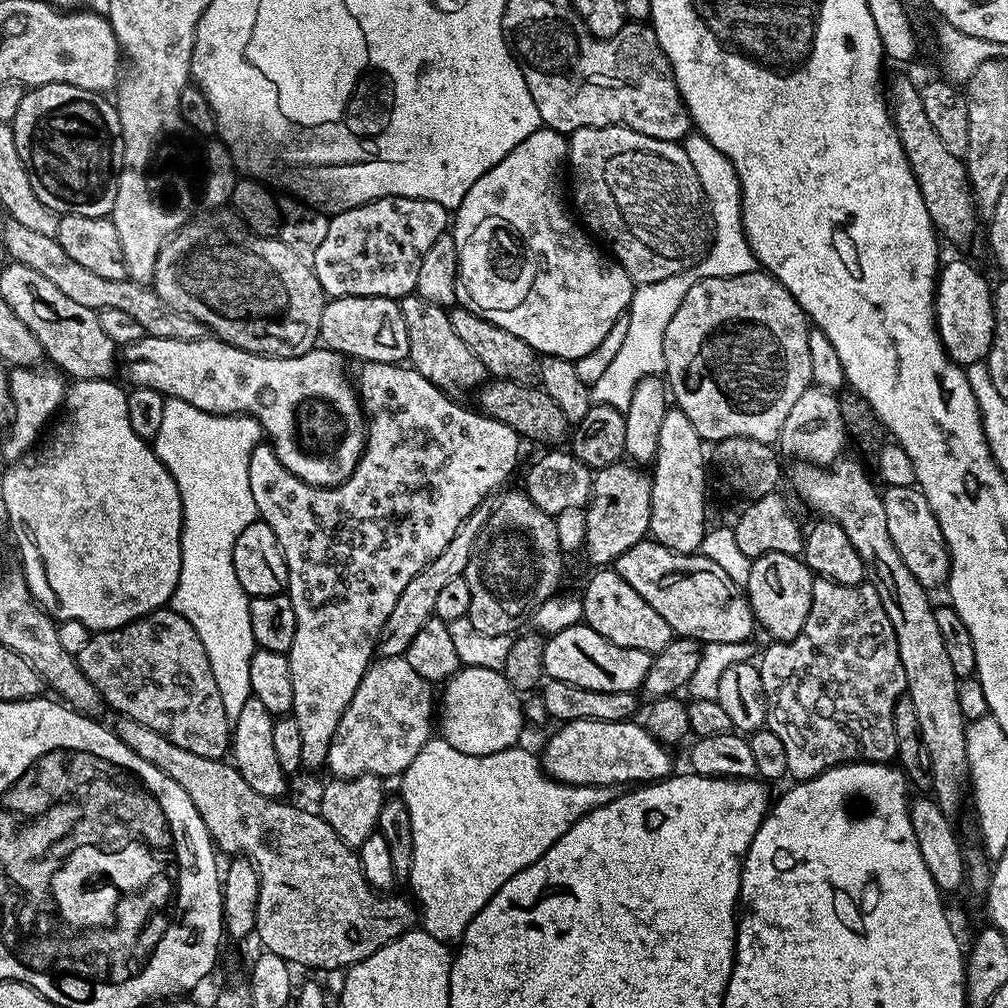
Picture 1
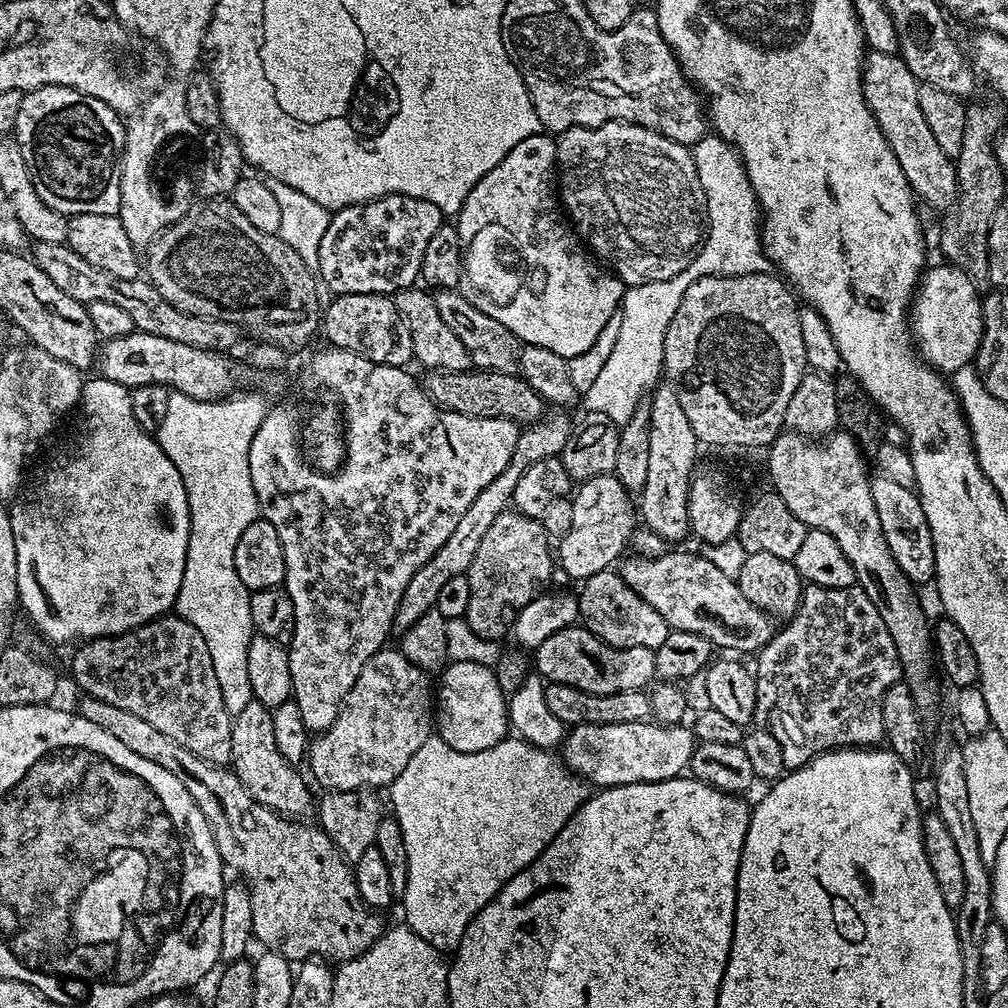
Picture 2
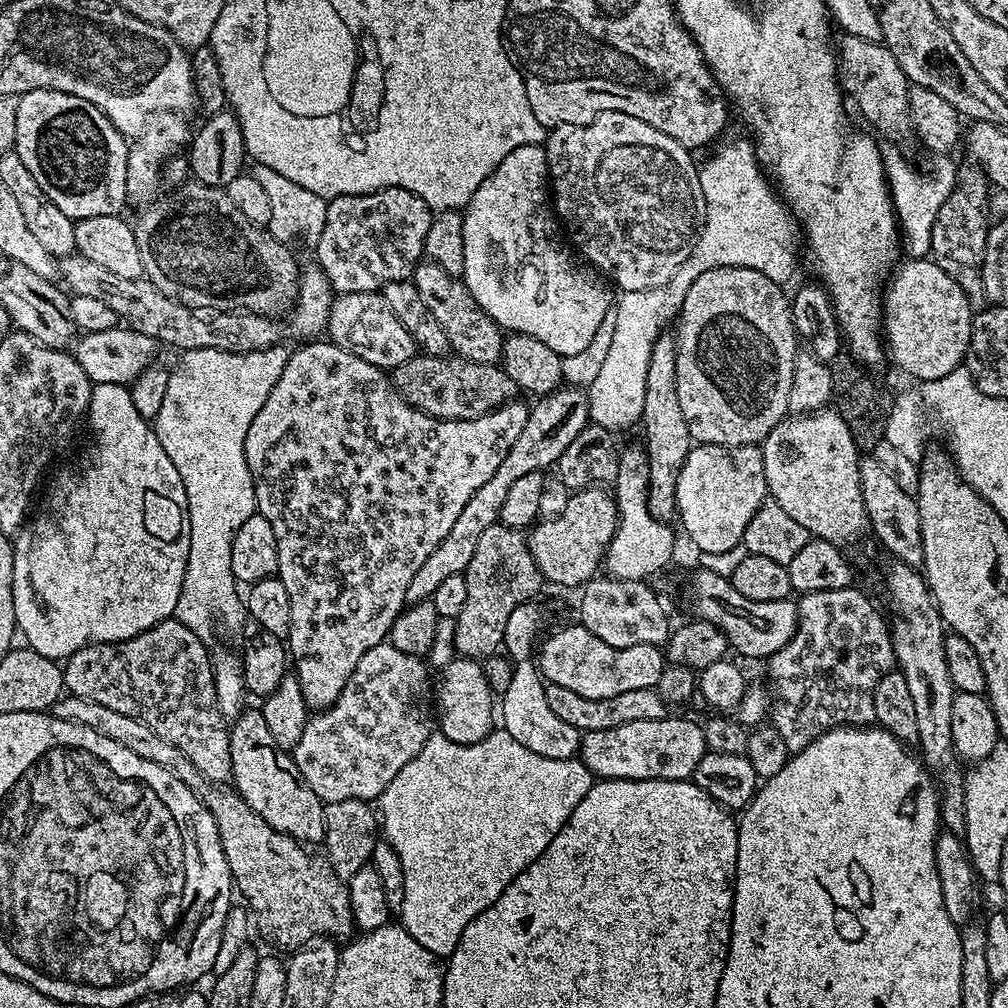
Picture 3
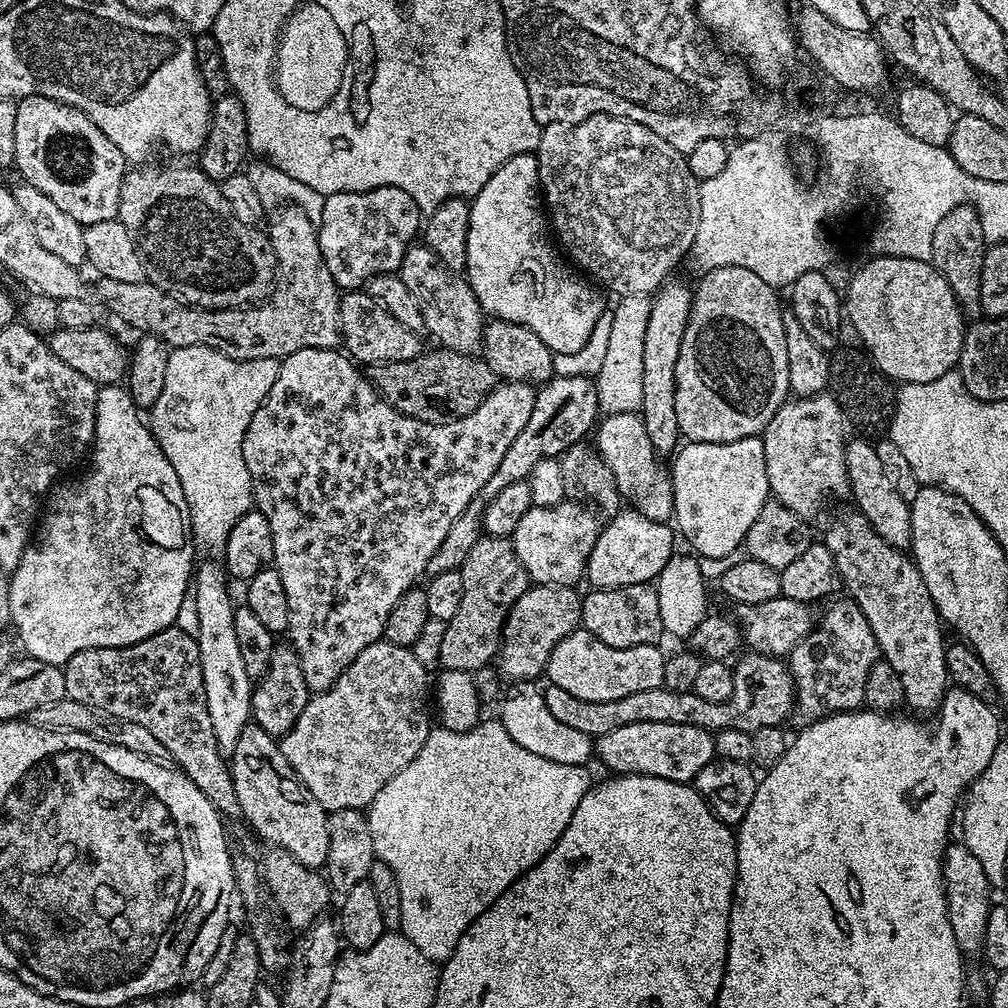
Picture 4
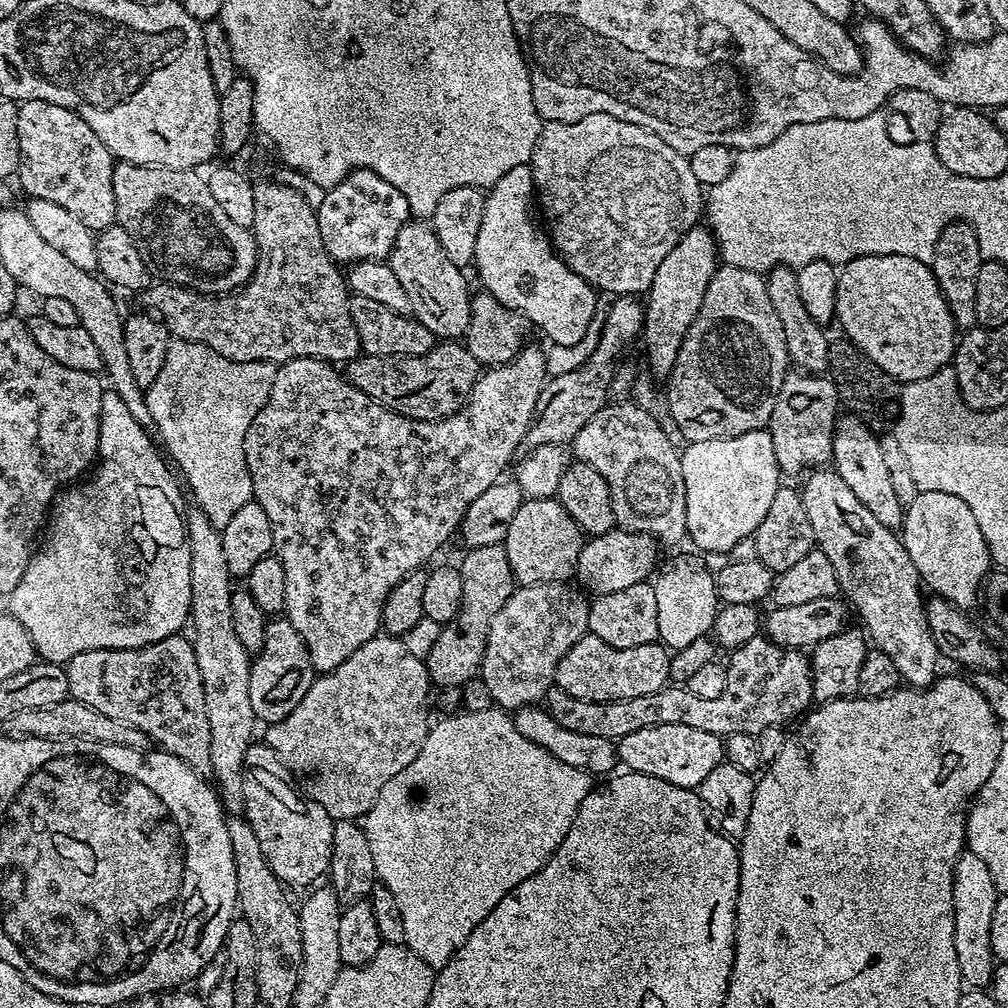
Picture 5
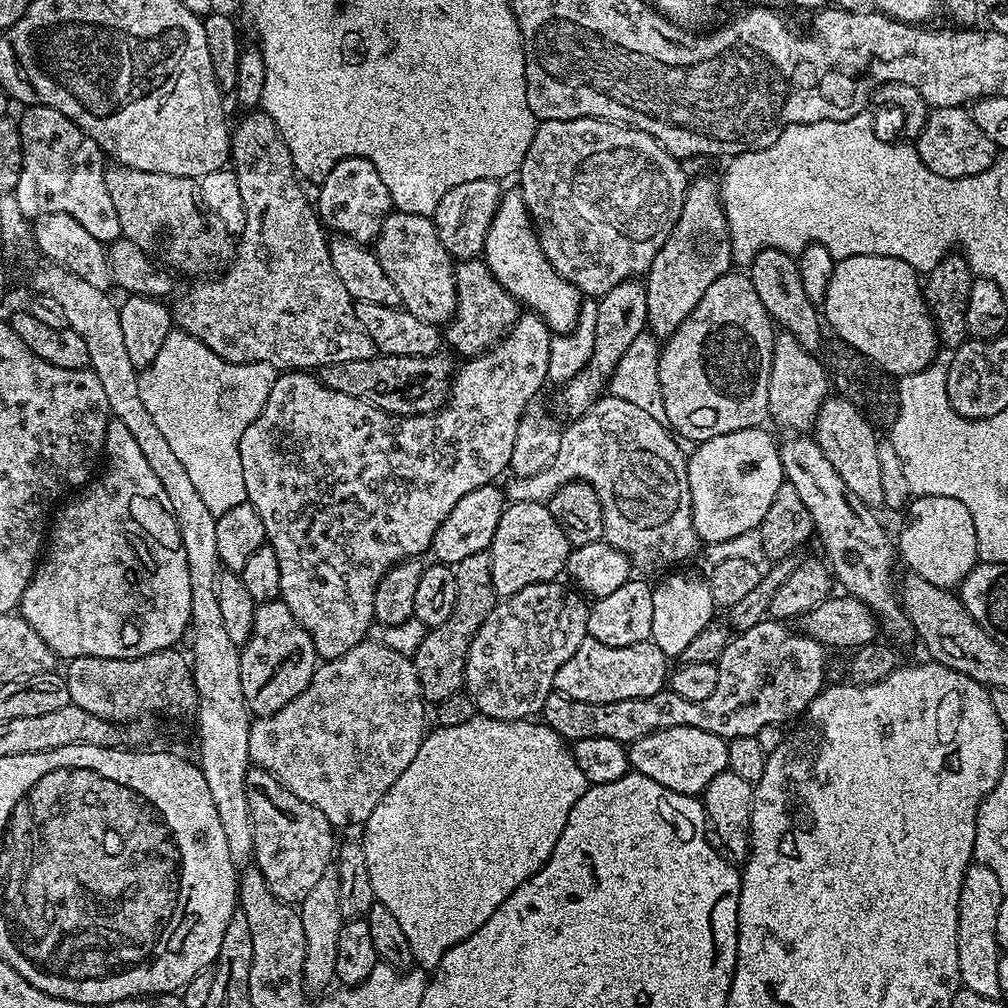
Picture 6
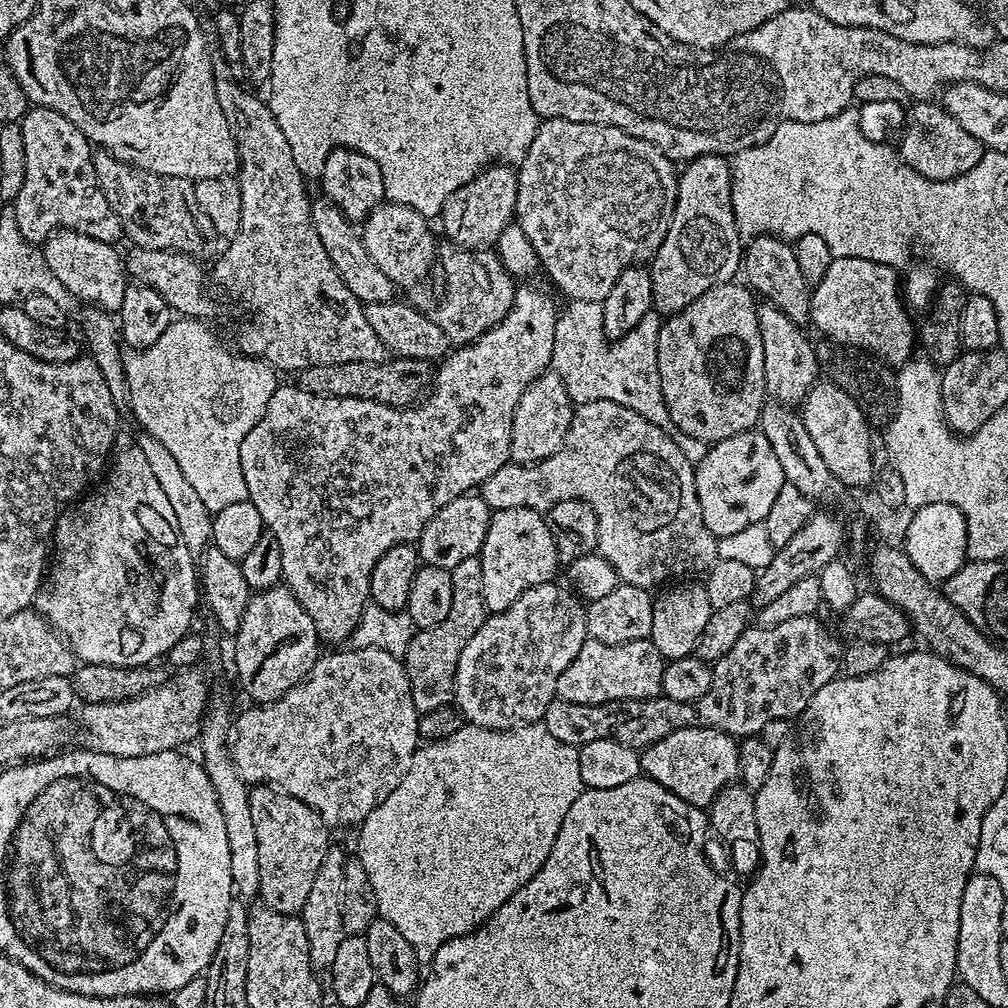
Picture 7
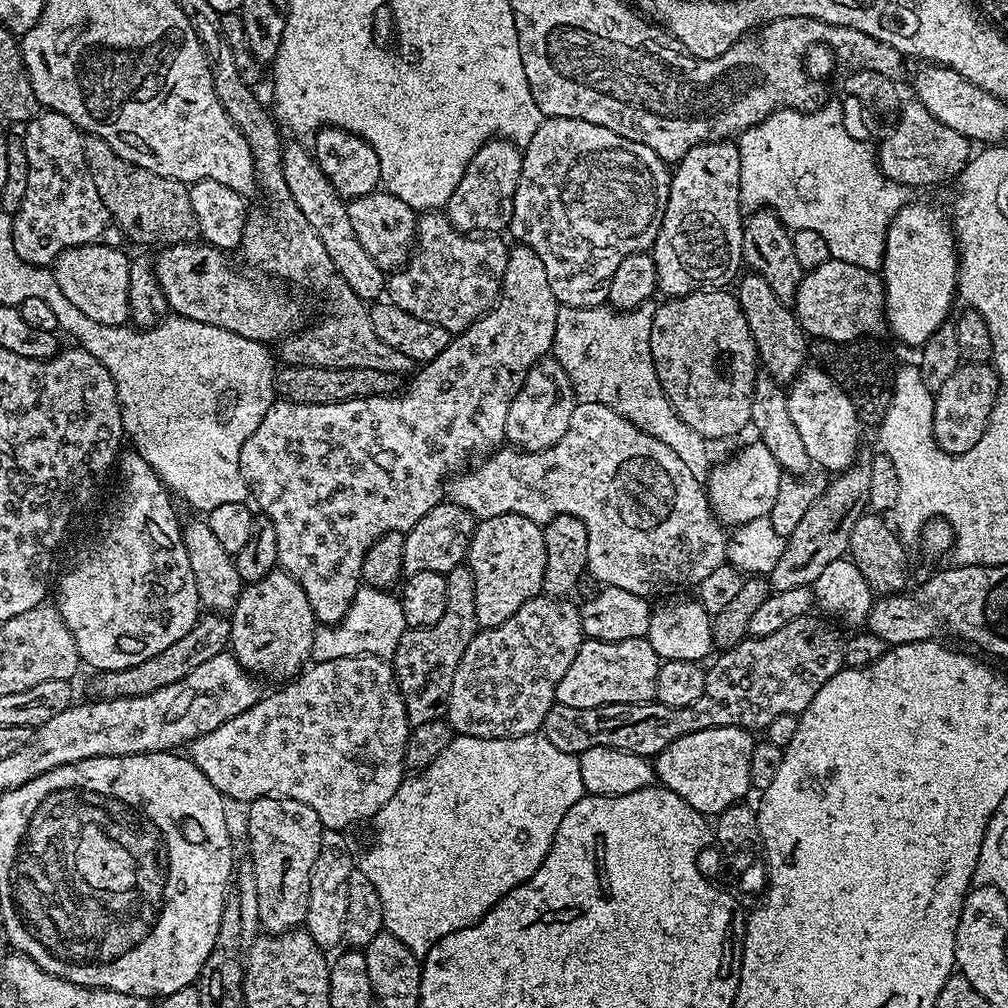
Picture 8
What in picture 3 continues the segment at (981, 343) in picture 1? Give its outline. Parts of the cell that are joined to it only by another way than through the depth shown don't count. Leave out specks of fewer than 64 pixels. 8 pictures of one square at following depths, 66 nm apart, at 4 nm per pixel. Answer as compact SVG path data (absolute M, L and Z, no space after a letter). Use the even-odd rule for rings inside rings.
M930 258L905 259L891 273L882 303L886 352L906 375L913 376L916 382L937 380L965 363L974 310L966 294L962 294L962 286L942 266Z

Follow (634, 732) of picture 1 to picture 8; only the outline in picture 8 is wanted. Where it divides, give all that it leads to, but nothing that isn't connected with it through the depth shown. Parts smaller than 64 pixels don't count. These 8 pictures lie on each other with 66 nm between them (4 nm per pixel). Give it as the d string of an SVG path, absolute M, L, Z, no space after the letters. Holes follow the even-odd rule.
M722 726L686 734L654 758L655 779L706 818L715 818L730 806L741 803L750 792L750 754L756 740L746 728Z

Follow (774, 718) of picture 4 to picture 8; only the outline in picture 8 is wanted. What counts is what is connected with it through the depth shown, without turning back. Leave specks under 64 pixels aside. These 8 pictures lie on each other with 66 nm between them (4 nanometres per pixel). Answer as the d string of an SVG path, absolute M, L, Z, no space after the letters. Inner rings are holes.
M809 614L802 618L794 618L794 622L782 626L774 634L745 638L738 646L721 651L711 661L712 668L707 669L705 678L705 690L702 696L692 705L685 708L675 708L653 702L650 704L607 704L606 706L566 706L555 703L544 719L542 735L558 750L566 750L573 754L579 754L591 747L614 747L618 750L628 751L647 758L655 758L670 742L682 738L686 734L694 734L698 730L707 728L721 728L722 726L734 726L749 730L767 729L778 714L790 714L796 716L804 712L810 702L814 702L814 694L834 678L844 667L844 646L842 636L839 636L827 619L816 614Z

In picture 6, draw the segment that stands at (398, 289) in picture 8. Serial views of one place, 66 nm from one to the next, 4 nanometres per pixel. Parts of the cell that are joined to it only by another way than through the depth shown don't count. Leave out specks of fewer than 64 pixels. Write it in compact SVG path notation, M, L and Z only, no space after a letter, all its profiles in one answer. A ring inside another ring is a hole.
M483 259L462 260L455 267L456 312L443 329L442 336L447 347L457 348L464 358L480 356L494 347L516 325L516 320L522 314L522 308L496 281L494 274L490 274Z

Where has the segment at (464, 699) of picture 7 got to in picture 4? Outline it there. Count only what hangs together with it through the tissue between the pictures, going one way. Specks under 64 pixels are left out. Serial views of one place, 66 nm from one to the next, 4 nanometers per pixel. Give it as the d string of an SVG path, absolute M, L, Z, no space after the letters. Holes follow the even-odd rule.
M555 584L531 585L525 591L505 620L503 640L498 653L498 671L501 677L509 676L512 682L532 682L545 675L550 654L564 637L577 631L581 625L583 597L575 587L558 587Z

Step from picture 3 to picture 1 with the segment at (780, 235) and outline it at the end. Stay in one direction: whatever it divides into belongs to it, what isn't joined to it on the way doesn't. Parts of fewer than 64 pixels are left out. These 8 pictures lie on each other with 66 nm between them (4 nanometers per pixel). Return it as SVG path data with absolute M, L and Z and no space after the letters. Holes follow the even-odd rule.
M695 130L684 137L682 147L686 158L690 158L690 166L694 166L694 174L698 174L698 182L704 191L706 211L714 229L710 247L707 254L693 268L682 270L662 282L646 282L633 291L632 301L626 313L630 327L626 330L626 338L618 350L618 355L614 357L614 362L610 362L610 366L606 366L598 382L590 386L593 404L605 404L625 410L630 406L630 398L633 397L638 382L647 376L660 376L663 373L666 326L670 326L670 318L678 314L678 306L682 306L682 298L686 298L694 282L757 271L756 255L744 236L742 226L740 180L730 158L726 158L726 154L718 150L718 146L714 146L702 133Z

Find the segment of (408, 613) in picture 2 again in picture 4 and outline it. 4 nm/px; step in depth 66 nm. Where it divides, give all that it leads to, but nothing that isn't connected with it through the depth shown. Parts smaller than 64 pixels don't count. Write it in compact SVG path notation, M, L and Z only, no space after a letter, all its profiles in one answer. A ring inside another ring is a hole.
M553 375L552 379L537 391L530 419L526 421L526 426L522 426L522 434L518 434L518 438L510 442L510 450L506 450L502 463L499 464L498 470L494 470L490 482L486 482L486 486L482 486L482 490L473 498L470 506L466 506L466 510L458 514L458 522L450 526L442 546L434 550L434 558L430 558L428 563L428 572L454 572L462 567L466 562L466 554L474 550L474 542L481 538L483 516L489 502L511 483L527 481L530 470L534 470L538 462L559 458L570 446L581 443L587 437L584 435L588 431L589 435L597 427L600 415L598 390L593 377Z

